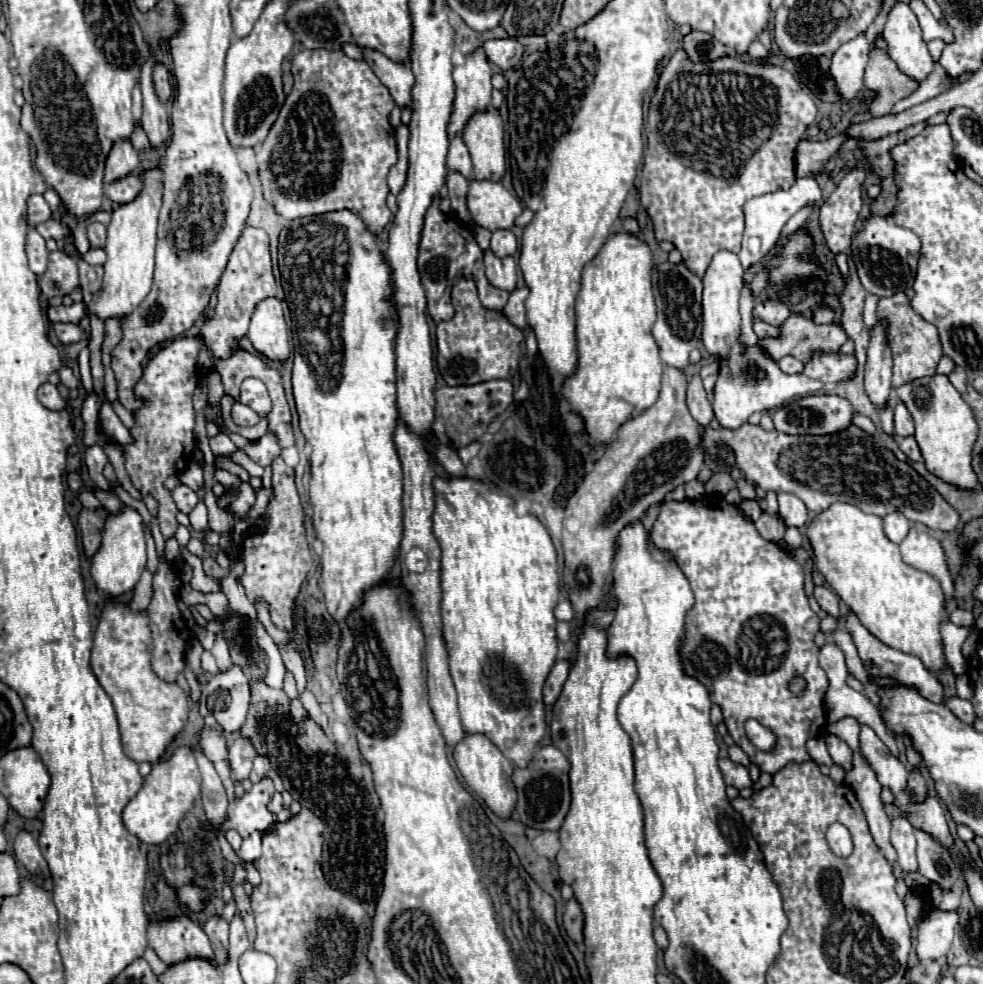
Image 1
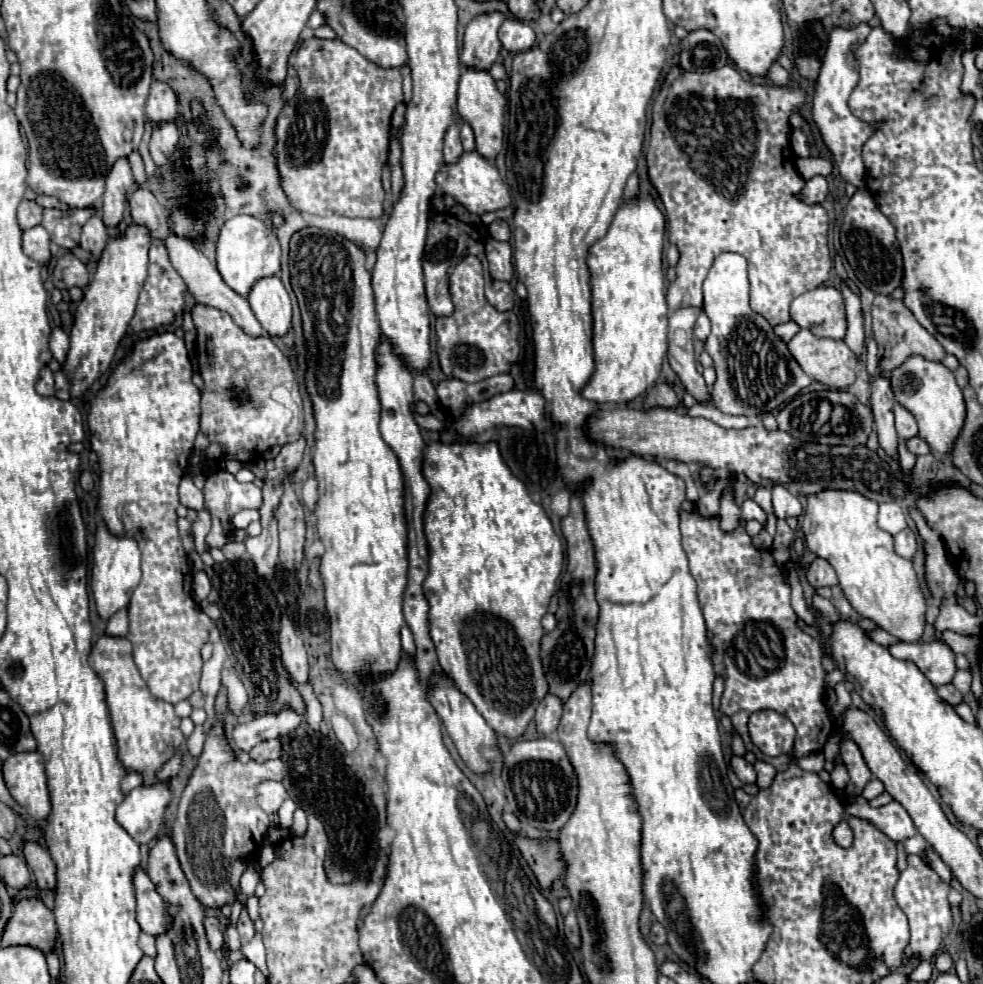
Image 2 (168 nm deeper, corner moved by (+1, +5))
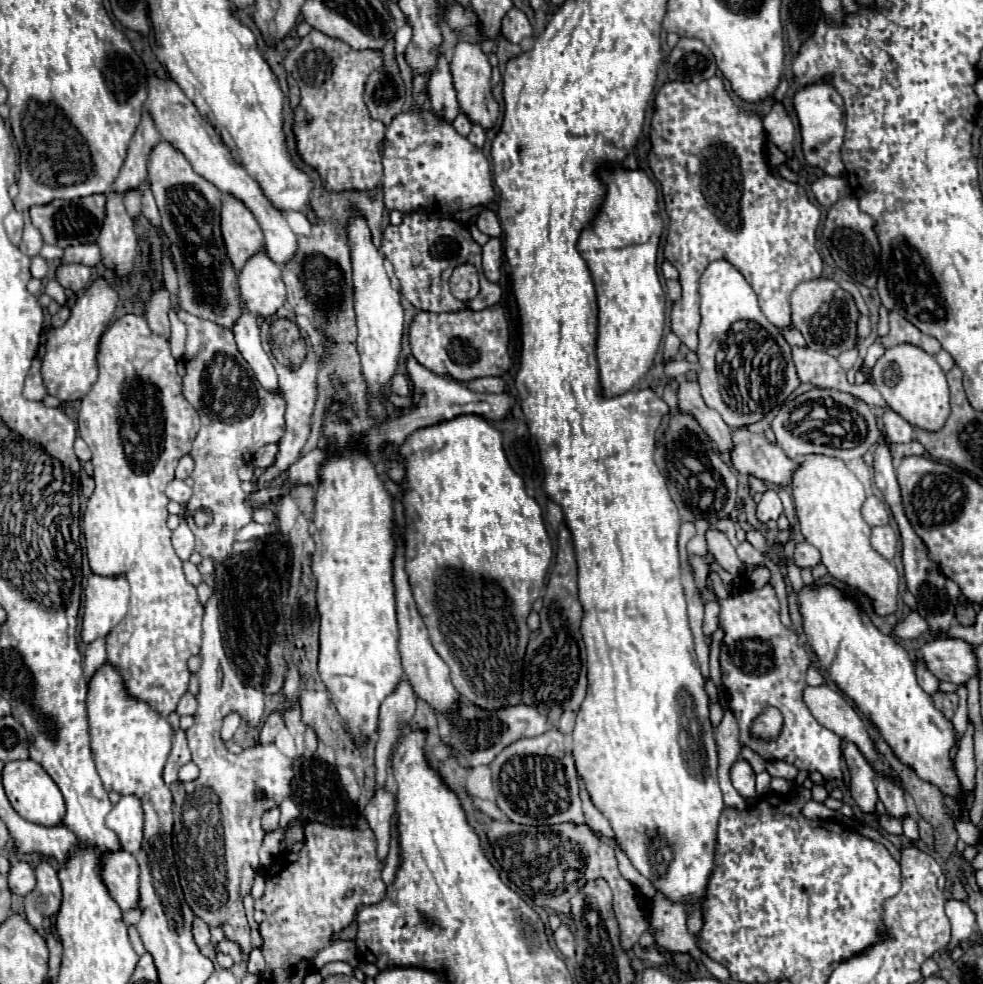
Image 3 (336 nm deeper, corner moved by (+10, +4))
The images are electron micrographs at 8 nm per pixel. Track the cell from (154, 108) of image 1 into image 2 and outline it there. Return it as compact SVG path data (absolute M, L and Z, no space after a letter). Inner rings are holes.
M156 125L150 139L150 155L156 167L166 167L172 161L174 151L178 149L178 127L172 125Z

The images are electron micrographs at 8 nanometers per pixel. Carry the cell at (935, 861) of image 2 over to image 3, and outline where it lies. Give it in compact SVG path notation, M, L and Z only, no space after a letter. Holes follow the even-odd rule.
M909 816L903 820L903 830L905 830L905 836L913 842L913 844L919 844L919 834L917 834L917 822L911 820Z

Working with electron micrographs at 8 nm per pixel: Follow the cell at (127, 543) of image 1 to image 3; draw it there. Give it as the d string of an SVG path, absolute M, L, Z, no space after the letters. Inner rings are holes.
M91 574L85 586L85 614L81 636L85 642L93 642L99 636L107 636L127 614L129 586L127 578L103 578Z

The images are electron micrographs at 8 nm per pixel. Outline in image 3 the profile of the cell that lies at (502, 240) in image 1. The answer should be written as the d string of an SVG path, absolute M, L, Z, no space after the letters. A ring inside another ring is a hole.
M483 210L483 212L479 214L479 218L477 218L477 228L479 228L483 234L491 236L491 238L499 238L499 236L501 236L501 224L499 224L497 216L495 216L491 210Z

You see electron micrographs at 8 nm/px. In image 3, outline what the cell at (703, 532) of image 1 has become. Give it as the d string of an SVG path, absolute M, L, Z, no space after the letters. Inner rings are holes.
M707 552L705 556L689 554L687 558L703 602L717 602L721 608L719 626L723 628L725 636L721 642L719 664L723 674L723 686L729 692L729 710L735 714L739 722L741 746L749 746L765 760L787 758L787 762L797 766L799 770L817 770L829 780L841 780L841 738L835 732L821 726L803 702L803 690L807 688L805 674L813 666L811 652L807 650L807 646L799 644L799 636L795 634L795 630L785 628L779 622L779 600L773 586L765 584L763 588L731 592L725 600L721 600L707 586L707 570L709 564L713 564L713 560L715 558L711 552ZM765 706L779 708L785 718L783 730L775 744L759 744L749 734L751 720Z

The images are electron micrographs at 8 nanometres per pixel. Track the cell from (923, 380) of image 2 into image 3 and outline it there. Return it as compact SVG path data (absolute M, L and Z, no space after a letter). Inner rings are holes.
M897 344L877 360L873 366L873 384L885 398L887 406L903 416L911 426L923 430L941 430L949 410L949 386L935 356L913 344Z

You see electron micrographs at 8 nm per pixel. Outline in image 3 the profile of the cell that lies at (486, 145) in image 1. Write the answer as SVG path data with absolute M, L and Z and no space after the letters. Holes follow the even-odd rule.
M459 42L453 50L451 58L451 74L453 74L453 86L457 90L459 108L473 124L479 124L483 130L491 130L499 116L499 104L495 102L491 94L491 66L487 62L487 56L481 50L481 44L471 42Z

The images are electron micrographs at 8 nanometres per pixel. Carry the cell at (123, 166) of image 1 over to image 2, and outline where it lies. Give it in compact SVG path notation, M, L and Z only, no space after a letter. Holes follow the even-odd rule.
M126 159L116 161L112 167L108 181L106 181L106 193L102 203L102 221L106 227L118 227L124 219L126 207L128 207L128 195L136 189L132 181L132 171Z

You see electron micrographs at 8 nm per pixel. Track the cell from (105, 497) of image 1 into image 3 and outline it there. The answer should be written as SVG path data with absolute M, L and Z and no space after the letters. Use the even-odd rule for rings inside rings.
M97 638L95 642L87 644L87 652L85 652L85 678L89 680L93 676L93 672L107 660L105 654L105 638Z

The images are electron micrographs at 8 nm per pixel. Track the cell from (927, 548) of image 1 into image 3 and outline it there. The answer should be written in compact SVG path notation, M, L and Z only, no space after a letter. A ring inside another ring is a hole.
M877 526L877 528L873 528L871 544L883 558L893 560L895 550L897 550L897 534L891 526Z

